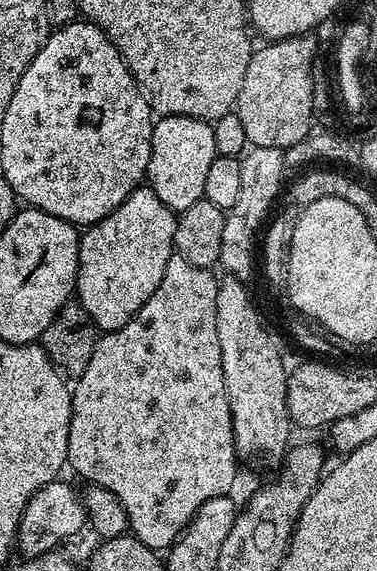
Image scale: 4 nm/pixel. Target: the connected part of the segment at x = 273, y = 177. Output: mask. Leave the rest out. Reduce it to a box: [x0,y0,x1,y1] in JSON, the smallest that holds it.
[226,145,291,254]

